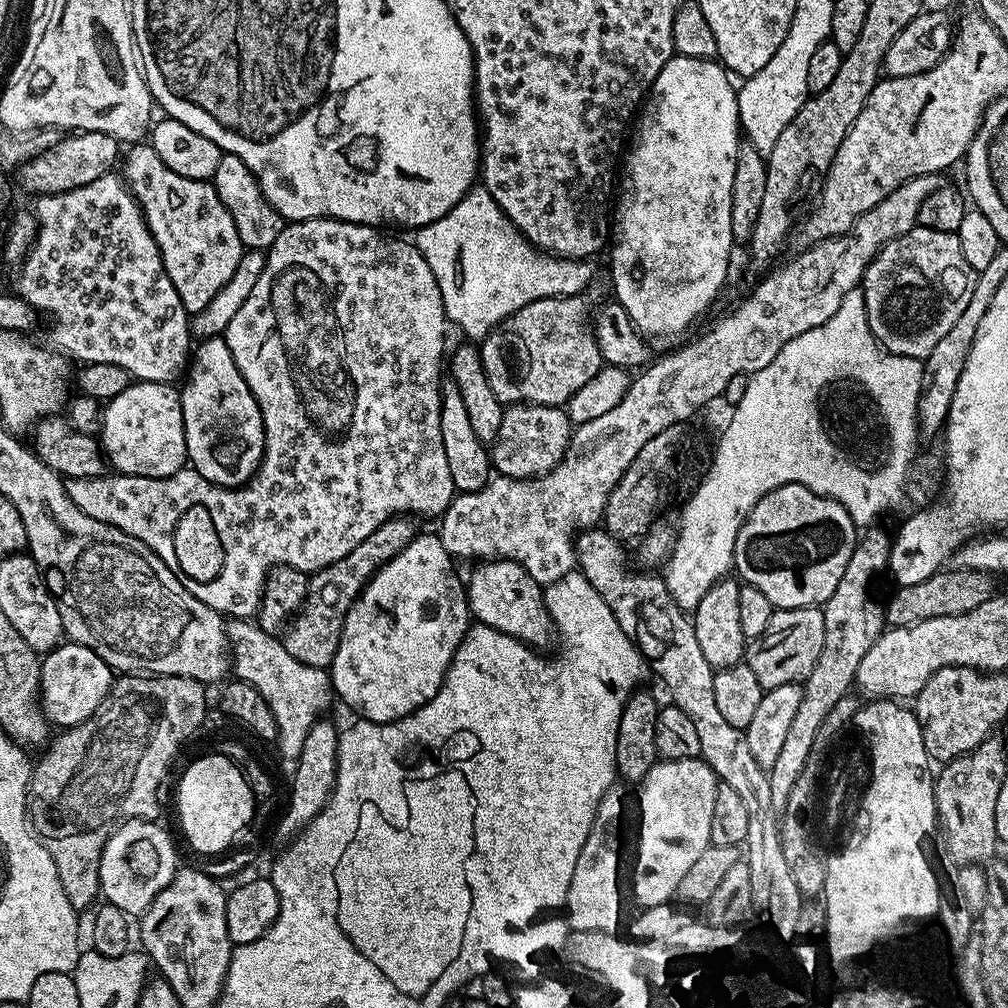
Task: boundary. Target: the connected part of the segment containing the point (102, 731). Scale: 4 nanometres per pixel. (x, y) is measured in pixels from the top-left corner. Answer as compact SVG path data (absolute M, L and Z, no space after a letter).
M121 675L108 691L102 706L98 706L98 710L94 710L86 722L63 729L59 733L60 737L57 740L55 737L47 745L44 757L35 761L30 785L31 799L28 801L30 824L43 840L50 858L54 858L62 890L66 890L66 898L70 898L73 908L91 909L97 903L101 895L102 850L120 825L127 820L157 819L156 815L160 812L160 783L184 736L190 735L192 728L198 727L204 720L204 711L208 708L204 692L205 685L181 676Z

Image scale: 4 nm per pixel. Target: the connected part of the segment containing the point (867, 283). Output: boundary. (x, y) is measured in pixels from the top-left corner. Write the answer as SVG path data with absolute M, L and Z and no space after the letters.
M919 226L911 228L906 234L894 238L884 245L872 261L868 263L868 268L864 272L862 291L866 304L866 318L870 322L870 330L874 334L874 338L886 352L893 352L899 356L909 356L915 360L923 360L930 354L930 350L934 350L935 344L954 327L954 321L962 315L962 310L966 310L966 305L970 303L970 294L974 294L976 278L977 273L972 271L970 262L966 262L966 258L962 258L962 246L958 242L955 232L939 232Z

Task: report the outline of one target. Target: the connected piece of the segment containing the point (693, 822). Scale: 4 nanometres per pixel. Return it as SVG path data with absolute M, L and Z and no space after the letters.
M699 758L694 760L660 760L650 770L650 774L646 774L646 778L640 780L638 787L635 789L635 792L637 791L636 796L631 796L628 792L619 792L619 790L607 792L598 806L594 826L586 838L586 846L582 846L582 850L578 854L578 862L574 866L574 874L570 878L566 919L572 932L619 933L624 930L620 928L626 927L631 920L638 919L643 912L651 914L665 907L669 903L668 899L671 901L675 897L678 886L682 883L682 878L690 871L690 866L694 866L694 861L700 857L702 850L706 850L708 845L712 843L710 818L714 818L714 794L716 793L717 783L714 770L704 760Z

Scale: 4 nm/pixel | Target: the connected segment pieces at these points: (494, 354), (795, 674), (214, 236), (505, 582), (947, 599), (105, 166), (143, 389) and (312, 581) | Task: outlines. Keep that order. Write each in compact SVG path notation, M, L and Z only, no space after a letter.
M584 294L547 296L538 302L530 302L530 306L522 306L522 310L510 314L510 318L503 320L489 336L484 337L479 349L482 366L486 370L486 382L490 382L490 390L494 390L501 404L567 405L571 396L582 390L582 386L586 386L586 382L590 382L590 378L605 367L596 333L590 323L594 307L586 297Z
M819 607L778 608L773 611L770 626L746 648L746 663L754 670L764 689L787 684L800 684L814 670L826 634L824 613Z
M140 142L129 148L132 149L128 157L125 155L122 160L122 179L144 211L144 221L158 246L166 274L170 282L174 282L178 298L182 298L182 306L189 314L198 313L230 282L246 250L238 238L234 218L230 218L230 210L222 206L222 198L218 198L212 183L174 174L174 170L158 158L151 143Z
M490 560L473 568L472 577L466 580L469 613L479 623L502 630L502 634L510 634L533 649L548 650L544 648L551 646L558 633L544 605L544 588L537 580L530 578L517 560Z
M959 567L956 572L941 570L930 578L918 582L915 586L897 587L892 601L886 604L886 620L893 628L909 628L918 626L918 622L926 622L930 618L946 618L966 614L982 602L986 602L994 594L993 577L987 572L975 572L969 568Z
M102 131L70 134L63 137L44 154L36 155L35 158L20 165L16 175L21 186L30 193L30 196L62 193L109 175L115 169L113 168L115 162L117 165L120 158L118 148L120 148L120 142Z
M129 383L122 394L107 401L102 408L102 419L98 439L107 463L112 464L122 476L145 476L146 478L167 478L185 467L188 458L186 434L182 422L182 402L179 391L172 384Z
M407 515L395 516L393 520L387 520L370 538L366 538L346 558L338 558L325 568L319 568L311 573L308 581L308 597L304 599L304 605L296 613L294 619L289 623L282 639L286 650L311 668L331 669L334 662L334 654L338 654L338 646L342 638L342 630L346 622L346 614L350 606L360 596L360 591L364 589L372 575L375 574L383 564L390 561L418 535L416 529L417 521Z

